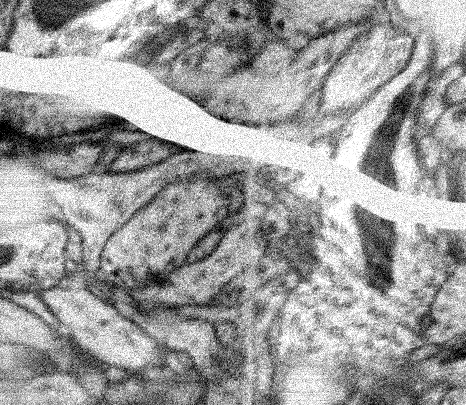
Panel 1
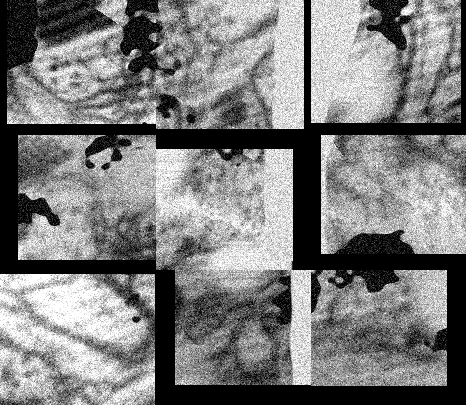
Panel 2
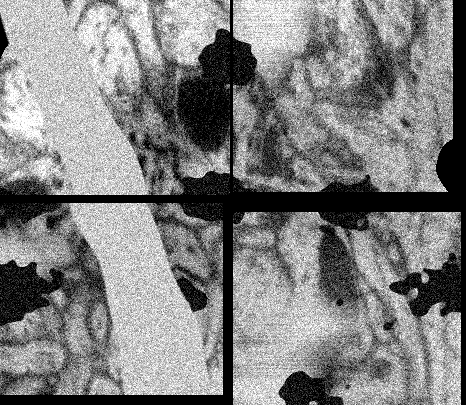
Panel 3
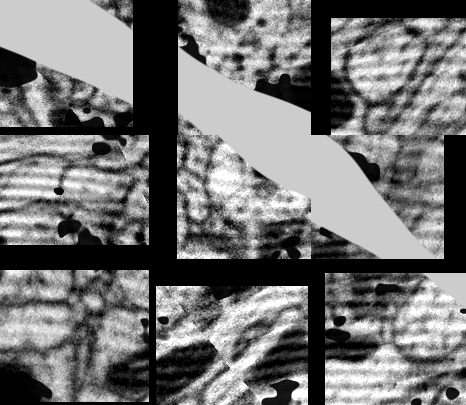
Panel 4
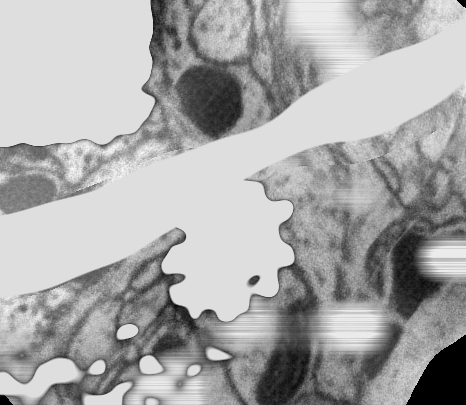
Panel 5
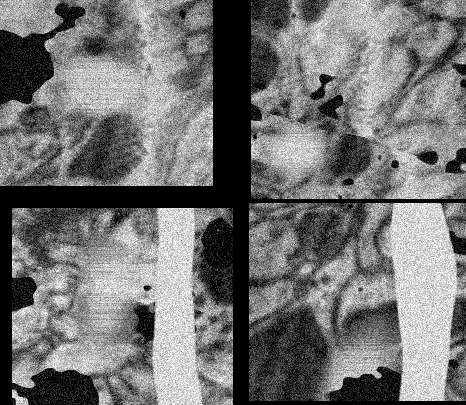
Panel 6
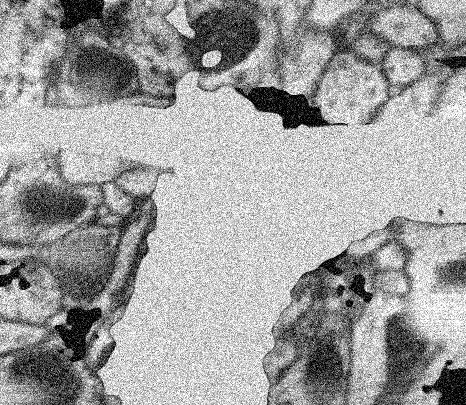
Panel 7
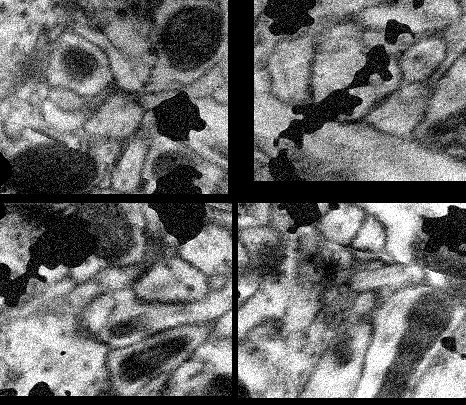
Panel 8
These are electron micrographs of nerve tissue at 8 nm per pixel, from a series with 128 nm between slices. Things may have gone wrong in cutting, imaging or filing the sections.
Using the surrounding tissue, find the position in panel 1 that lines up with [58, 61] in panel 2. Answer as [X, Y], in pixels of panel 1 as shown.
[70, 40]

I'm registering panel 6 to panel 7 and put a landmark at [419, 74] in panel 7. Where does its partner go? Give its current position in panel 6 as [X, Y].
[447, 54]

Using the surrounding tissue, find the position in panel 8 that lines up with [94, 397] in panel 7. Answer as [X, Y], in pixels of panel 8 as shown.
[110, 364]

